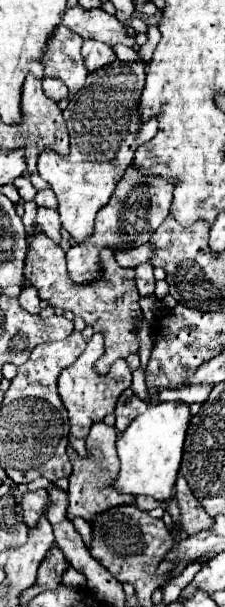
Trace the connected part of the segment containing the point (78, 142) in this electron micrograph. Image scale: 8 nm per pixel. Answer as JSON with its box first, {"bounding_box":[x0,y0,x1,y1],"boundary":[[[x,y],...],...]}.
{"bounding_box":[39,60,157,242],"boundary":[[[135,60],[111,62],[91,72],[81,92],[77,92],[67,110],[63,110],[71,136],[69,156],[57,156],[55,152],[43,152],[39,156],[39,174],[57,196],[61,224],[73,236],[73,242],[81,242],[93,232],[97,210],[109,202],[125,168],[133,162],[135,150],[157,132],[157,118],[141,120],[139,116],[145,70],[147,62]]]}

